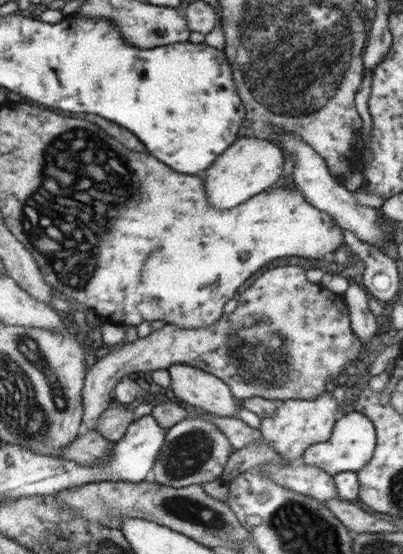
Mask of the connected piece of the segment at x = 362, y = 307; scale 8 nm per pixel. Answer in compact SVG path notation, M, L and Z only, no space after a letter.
M351 282L348 289L342 294L346 300L348 311L350 312L351 328L356 335L360 335L367 343L370 338L374 338L380 328L378 317L373 314L369 307L369 299L366 296L367 290L362 289L359 284Z

